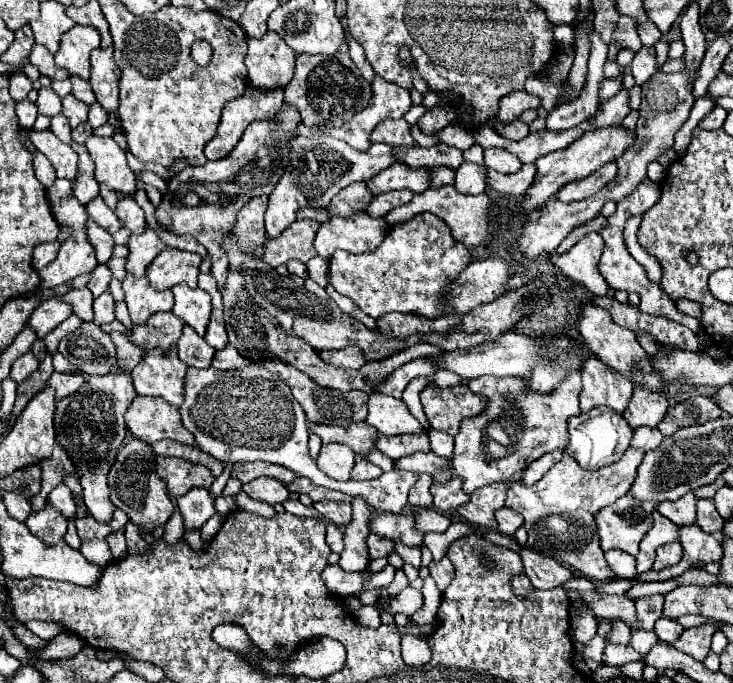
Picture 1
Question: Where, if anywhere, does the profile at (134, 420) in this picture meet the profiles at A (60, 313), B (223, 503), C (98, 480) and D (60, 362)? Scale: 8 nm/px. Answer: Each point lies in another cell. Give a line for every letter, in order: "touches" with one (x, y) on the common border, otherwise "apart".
A: apart
B: apart
C: touches (124, 415)
D: apart

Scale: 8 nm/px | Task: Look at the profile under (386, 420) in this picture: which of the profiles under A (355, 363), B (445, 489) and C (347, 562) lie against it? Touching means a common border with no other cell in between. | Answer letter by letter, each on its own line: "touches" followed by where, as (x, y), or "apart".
A: apart
B: apart
C: apart

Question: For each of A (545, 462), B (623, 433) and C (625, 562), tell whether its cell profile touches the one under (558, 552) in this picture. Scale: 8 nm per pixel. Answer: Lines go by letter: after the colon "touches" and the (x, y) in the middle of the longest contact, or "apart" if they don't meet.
A: touches (544, 475)
B: touches (600, 467)
C: touches (608, 565)

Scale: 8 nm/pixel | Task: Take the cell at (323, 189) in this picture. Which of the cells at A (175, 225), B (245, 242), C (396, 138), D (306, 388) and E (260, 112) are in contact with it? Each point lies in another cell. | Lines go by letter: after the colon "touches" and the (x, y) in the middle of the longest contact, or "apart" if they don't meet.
A: touches (285, 168)
B: touches (264, 218)
C: touches (383, 143)
D: apart
E: apart

